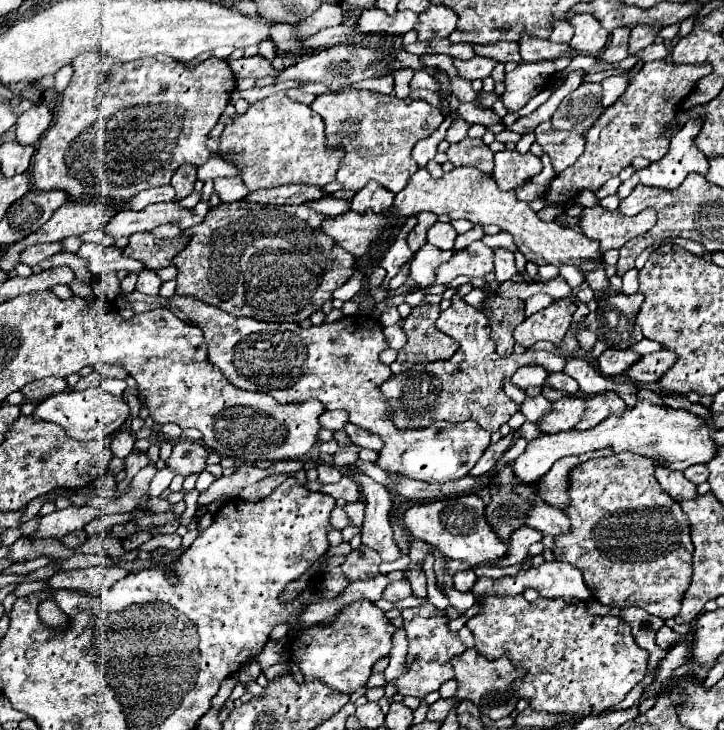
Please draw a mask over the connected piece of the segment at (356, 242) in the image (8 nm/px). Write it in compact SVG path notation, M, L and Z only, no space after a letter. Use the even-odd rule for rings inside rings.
M344 212L334 218L326 218L320 224L320 230L334 238L338 246L348 250L354 256L362 256L370 250L370 246L380 238L380 232L388 226L388 222L374 212Z

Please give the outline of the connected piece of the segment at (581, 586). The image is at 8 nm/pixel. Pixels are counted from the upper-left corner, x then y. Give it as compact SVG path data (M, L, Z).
M544 562L538 568L530 568L530 570L520 570L516 576L504 576L504 578L478 578L472 592L476 598L482 598L484 594L498 594L498 596L512 596L518 592L524 592L526 588L536 588L542 596L546 598L564 598L566 602L586 602L590 600L592 592L588 590L588 586L582 580L580 570L576 570L572 564L564 564L564 562Z

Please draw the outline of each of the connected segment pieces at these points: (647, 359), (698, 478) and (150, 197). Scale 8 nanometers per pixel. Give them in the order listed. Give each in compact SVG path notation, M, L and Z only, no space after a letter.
M658 350L658 352L642 356L628 370L624 370L622 376L632 382L638 382L638 384L656 382L656 378L660 378L660 374L664 370L668 370L668 366L672 366L672 362L676 362L676 354L672 354L668 350Z
M696 464L696 466L690 466L690 468L686 468L684 470L684 476L690 480L690 482L694 482L694 484L702 484L702 482L706 482L708 480L708 466L706 464Z
M168 184L168 186L156 186L152 190L144 190L140 194L136 194L136 198L132 198L128 202L128 206L132 210L142 210L146 208L148 204L158 204L158 202L172 202L174 200L174 188Z

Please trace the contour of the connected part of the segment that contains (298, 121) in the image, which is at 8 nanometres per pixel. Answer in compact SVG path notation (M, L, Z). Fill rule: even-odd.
M286 92L272 94L252 104L246 114L228 124L220 136L218 152L224 160L240 168L242 180L250 190L280 184L324 186L334 180L342 156L342 152L326 148L322 118L310 106L290 100Z

